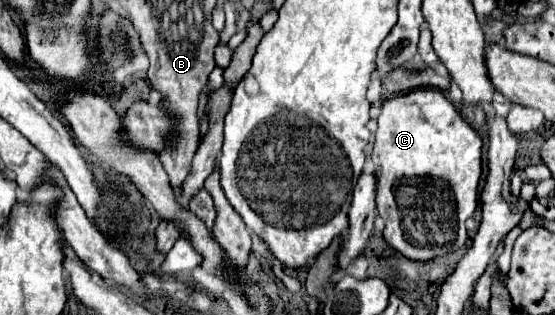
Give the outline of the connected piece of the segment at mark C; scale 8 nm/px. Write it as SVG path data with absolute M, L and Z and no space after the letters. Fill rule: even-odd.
M416 89L408 95L388 99L378 117L372 151L378 175L376 203L378 215L386 223L386 243L412 261L430 261L462 249L466 243L464 221L470 219L478 207L480 157L482 139L458 115L454 103L442 91ZM440 183L444 183L450 193L444 195Z

